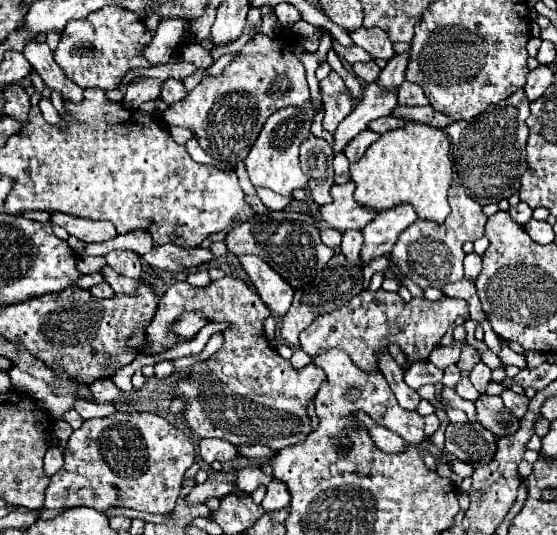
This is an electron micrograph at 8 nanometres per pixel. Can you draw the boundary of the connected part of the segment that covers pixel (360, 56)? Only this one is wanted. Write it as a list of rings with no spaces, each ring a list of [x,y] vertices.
[[[334,44],[334,50],[340,50],[340,58],[346,58],[346,62],[354,64],[354,62],[368,62],[372,60],[372,56],[362,50],[360,46],[350,46],[350,48],[344,48],[342,44]]]

